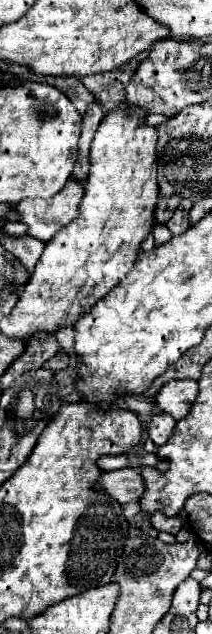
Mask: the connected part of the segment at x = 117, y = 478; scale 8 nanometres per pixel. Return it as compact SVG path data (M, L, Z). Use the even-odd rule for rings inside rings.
M127 467L111 473L103 473L97 481L99 489L113 499L117 499L121 505L129 501L139 501L145 491L145 479L141 477L139 469Z

